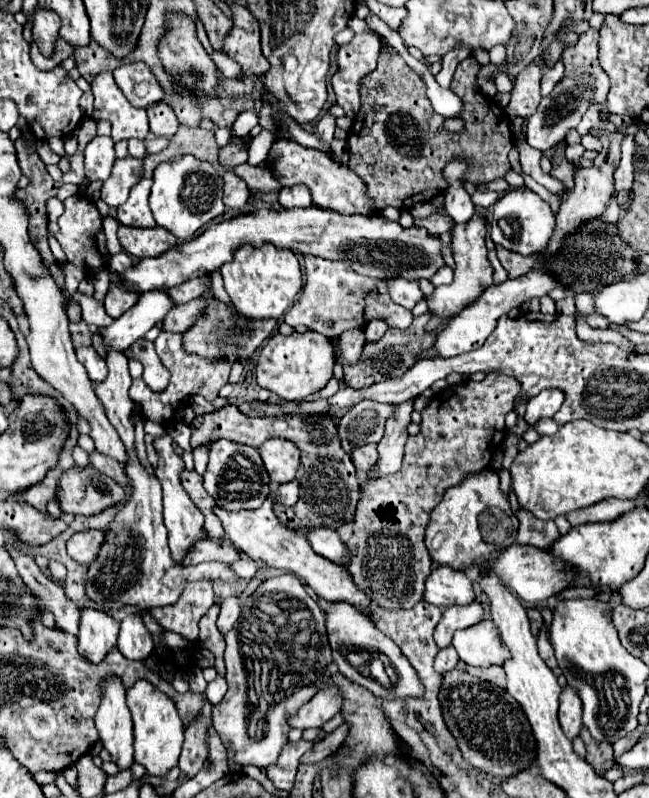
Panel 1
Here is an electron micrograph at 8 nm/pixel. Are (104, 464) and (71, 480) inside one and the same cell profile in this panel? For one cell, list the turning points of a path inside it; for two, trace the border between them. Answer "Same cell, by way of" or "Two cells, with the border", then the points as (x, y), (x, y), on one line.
Two cells, with the border (91, 466), (98, 469), (100, 473), (103, 473), (104, 475), (111, 477), (114, 481), (116, 481), (116, 483), (119, 483), (121, 485)

